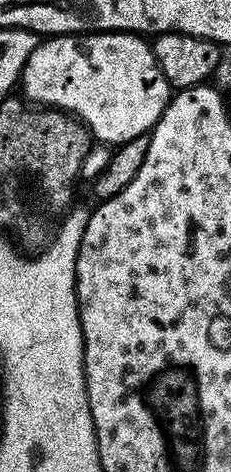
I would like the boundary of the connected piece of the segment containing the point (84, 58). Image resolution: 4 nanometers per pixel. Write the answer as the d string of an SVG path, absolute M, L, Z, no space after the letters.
M92 31L48 36L29 55L21 89L22 85L22 96L28 102L70 113L86 125L96 142L103 141L99 143L107 147L150 134L173 96L150 44L138 33Z

